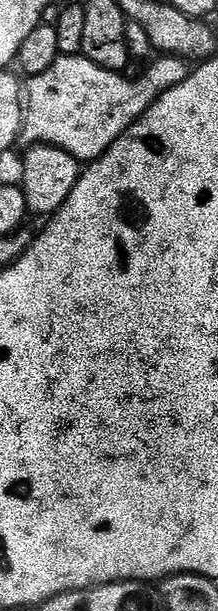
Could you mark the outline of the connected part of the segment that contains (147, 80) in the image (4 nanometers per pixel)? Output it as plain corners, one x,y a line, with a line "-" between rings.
165,54
157,57
154,65
147,67
145,72
136,81
130,81
123,74
109,72
106,68
96,66
84,55
63,56
59,55
48,70
39,76
31,76
24,84
24,119
21,127
20,140
23,145
33,146
35,144
51,144
68,154
72,154
79,162
98,160
128,130
136,123
142,115
150,109
152,102
160,98
172,86
180,86
184,78
188,78
192,71
191,65
181,56
167,56

